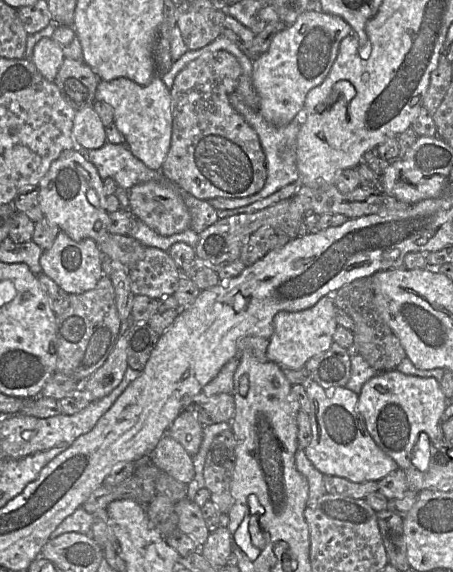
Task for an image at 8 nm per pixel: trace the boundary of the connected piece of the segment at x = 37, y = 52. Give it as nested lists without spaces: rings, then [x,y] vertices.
[[[52,38],[39,40],[31,57],[31,61],[37,70],[49,82],[54,82],[64,59],[61,46]]]

